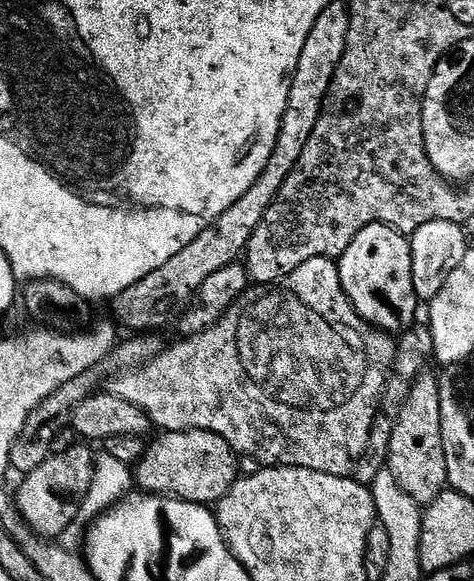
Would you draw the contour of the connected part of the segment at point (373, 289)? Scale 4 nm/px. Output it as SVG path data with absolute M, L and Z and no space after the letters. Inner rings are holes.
M380 222L370 224L367 230L354 236L338 265L342 288L361 320L389 336L399 336L417 325L412 243L399 230Z

